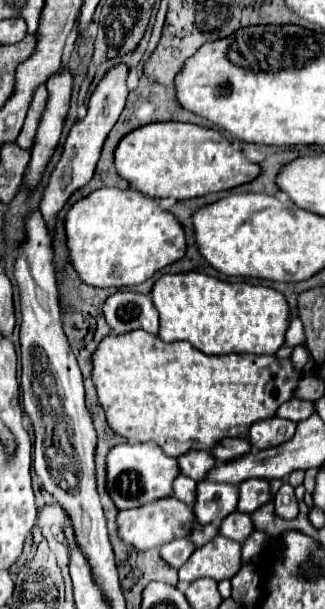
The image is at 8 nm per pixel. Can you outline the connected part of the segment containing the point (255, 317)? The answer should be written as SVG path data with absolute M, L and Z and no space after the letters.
M168 273L162 275L152 287L152 303L160 313L158 337L166 343L188 341L196 349L208 355L224 353L254 353L254 355L274 355L284 343L284 333L288 327L288 303L282 293L248 283L228 283L204 273Z

